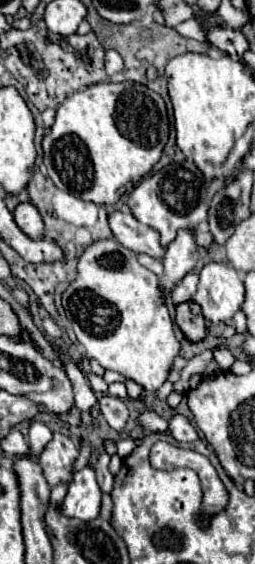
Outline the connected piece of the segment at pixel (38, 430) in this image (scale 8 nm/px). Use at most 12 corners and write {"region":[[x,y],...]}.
{"region":[[44,423],[30,425],[28,439],[36,457],[52,441]]}

